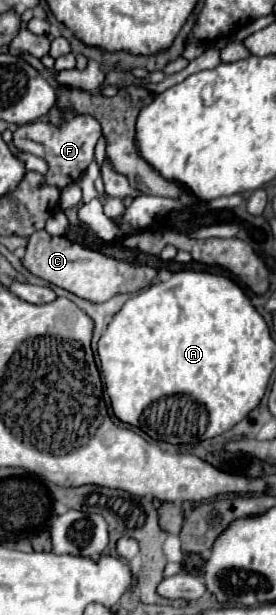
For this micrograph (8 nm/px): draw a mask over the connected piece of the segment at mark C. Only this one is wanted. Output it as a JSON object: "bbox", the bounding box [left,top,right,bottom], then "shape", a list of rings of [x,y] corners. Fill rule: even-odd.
{"bbox":[23,230,157,302],"shape":[[[37,230],[35,234],[29,236],[27,252],[23,258],[23,266],[43,278],[45,282],[65,288],[79,298],[85,298],[89,302],[107,302],[109,298],[117,294],[133,294],[143,288],[147,288],[155,278],[157,270],[151,266],[141,266],[141,264],[129,264],[123,260],[115,260],[111,256],[105,256],[95,250],[87,250],[79,244],[69,242],[63,236],[51,236],[45,230]]]}

